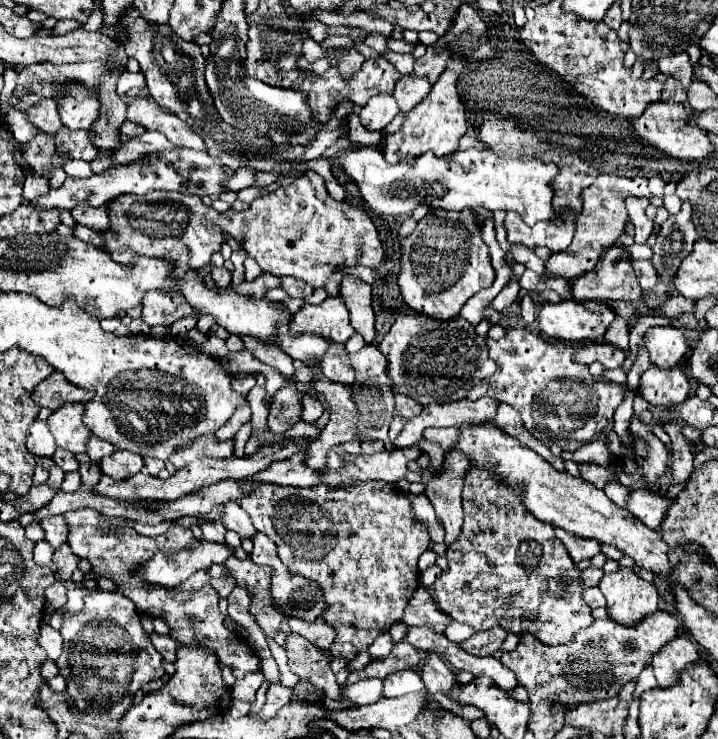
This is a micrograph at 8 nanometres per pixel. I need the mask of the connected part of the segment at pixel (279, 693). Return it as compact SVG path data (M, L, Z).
M271 684L269 686L269 690L267 690L267 702L265 702L265 706L261 708L261 712L257 714L257 718L259 720L269 720L269 718L273 718L277 712L279 712L279 708L283 708L287 702L291 702L293 700L293 688L285 688L285 686L275 686L275 684Z

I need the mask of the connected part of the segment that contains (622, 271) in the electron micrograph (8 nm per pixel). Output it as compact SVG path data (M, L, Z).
M607 248L603 258L591 272L579 276L571 290L577 300L625 300L637 302L643 294L633 266L631 256L623 248Z

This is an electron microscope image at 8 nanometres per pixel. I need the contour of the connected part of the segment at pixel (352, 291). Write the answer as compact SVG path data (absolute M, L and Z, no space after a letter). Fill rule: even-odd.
M345 276L339 286L339 296L351 314L351 326L365 338L367 344L375 338L375 314L371 308L371 286L355 276Z

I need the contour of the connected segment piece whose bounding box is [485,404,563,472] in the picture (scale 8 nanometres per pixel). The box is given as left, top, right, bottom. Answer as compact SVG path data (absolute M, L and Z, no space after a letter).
M499 404L497 406L497 412L491 420L485 420L485 424L493 424L493 426L499 426L503 428L505 434L511 434L513 438L517 438L521 442L521 446L527 446L529 450L537 452L541 458L545 458L555 470L563 472L563 458L561 456L555 456L543 442L535 440L525 428L523 428L523 422L517 414L517 410L513 410L511 406L507 404Z

